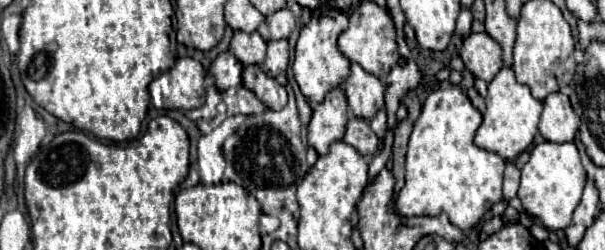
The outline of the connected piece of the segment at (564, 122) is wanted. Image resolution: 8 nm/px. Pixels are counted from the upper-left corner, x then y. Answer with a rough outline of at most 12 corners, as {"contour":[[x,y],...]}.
{"contour":[[569,97],[545,99],[539,133],[545,141],[567,143],[579,131]]}

